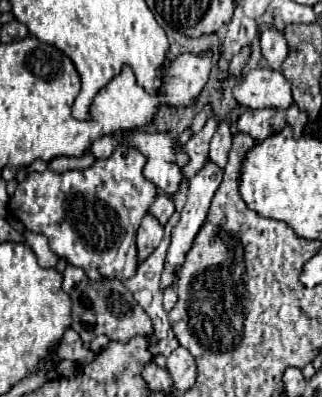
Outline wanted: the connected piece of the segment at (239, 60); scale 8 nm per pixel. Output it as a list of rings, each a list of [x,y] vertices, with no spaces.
[[[243,47],[241,53],[237,53],[237,55],[231,59],[229,69],[227,69],[227,75],[229,75],[229,77],[239,77],[241,71],[243,71],[243,65],[245,65],[247,59],[249,59],[249,55],[251,55],[251,49],[249,49],[249,47]]]

